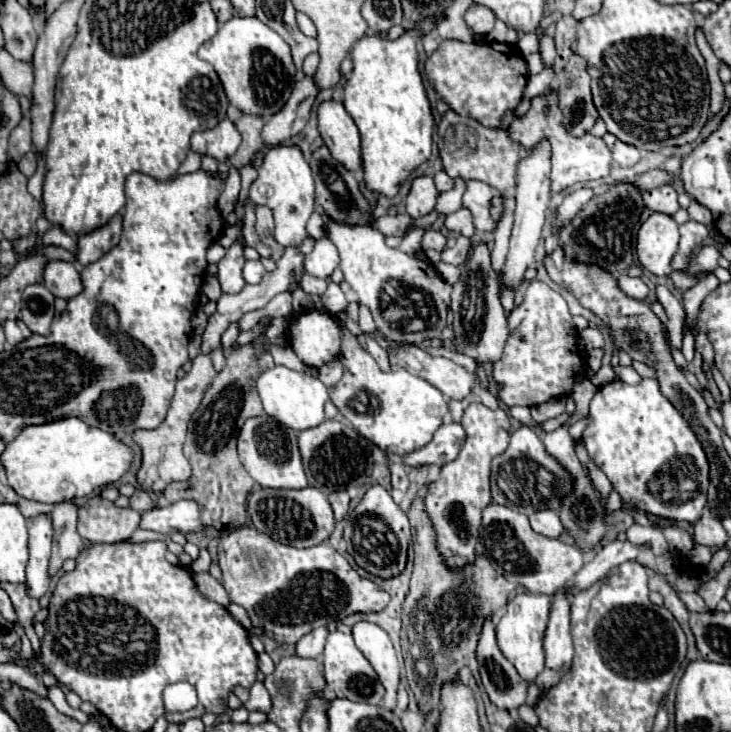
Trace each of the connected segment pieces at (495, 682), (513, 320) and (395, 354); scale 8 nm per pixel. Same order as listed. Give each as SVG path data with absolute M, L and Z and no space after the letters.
M487 617L481 627L475 653L479 661L481 683L489 699L499 709L517 709L519 705L523 705L527 697L527 681L519 677L515 667L499 651L491 617Z
M531 281L525 299L509 315L509 339L499 361L493 363L493 379L503 385L499 399L505 405L541 405L549 399L569 395L581 363L577 339L571 327L565 299L541 281Z
M399 345L389 349L391 365L399 365L409 373L429 381L449 399L465 399L473 387L477 377L453 363L445 357L431 357L423 349L415 345Z

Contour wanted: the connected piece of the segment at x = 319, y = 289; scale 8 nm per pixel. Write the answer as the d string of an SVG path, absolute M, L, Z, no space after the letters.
M303 269L299 287L301 287L305 293L309 293L309 295L323 295L328 287L328 283L325 279L319 279L319 277L309 275L309 273Z

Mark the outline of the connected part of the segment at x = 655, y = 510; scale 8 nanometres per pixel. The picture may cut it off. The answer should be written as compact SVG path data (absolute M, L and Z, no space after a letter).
M615 379L599 387L591 401L589 423L583 431L581 441L589 457L603 469L603 473L615 485L625 503L641 511L647 511L655 517L665 517L671 521L695 523L701 517L701 511L707 505L709 461L689 421L685 421L685 417L661 393L657 379L641 379L639 385L627 385L621 379Z

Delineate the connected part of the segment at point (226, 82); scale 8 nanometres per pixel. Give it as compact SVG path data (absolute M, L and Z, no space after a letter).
M233 17L223 23L217 35L201 45L199 57L215 67L229 103L247 115L273 115L291 97L295 85L291 49L257 17Z

